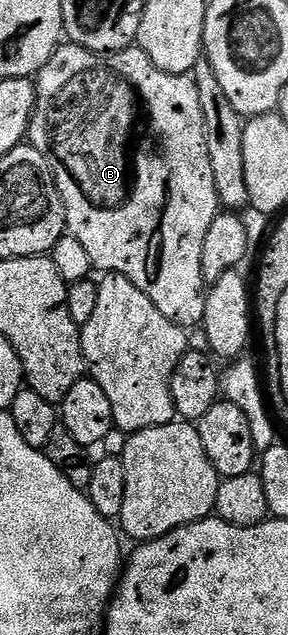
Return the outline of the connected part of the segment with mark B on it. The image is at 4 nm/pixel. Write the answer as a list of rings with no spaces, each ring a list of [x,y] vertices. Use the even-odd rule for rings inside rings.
[[[65,43],[53,52],[49,62],[35,74],[35,84],[37,105],[33,108],[33,118],[29,120],[27,141],[36,149],[48,151],[55,161],[57,156],[57,161],[61,164],[57,165],[56,161],[52,170],[55,183],[59,187],[59,195],[63,199],[68,236],[79,239],[79,244],[85,248],[87,255],[91,255],[94,270],[102,274],[118,273],[131,279],[131,283],[135,283],[135,287],[139,287],[139,291],[143,291],[143,295],[147,295],[147,299],[151,299],[151,303],[155,303],[155,307],[159,307],[159,311],[163,311],[167,319],[171,319],[186,331],[196,330],[205,314],[207,292],[203,279],[203,239],[207,239],[207,230],[219,212],[219,202],[215,191],[215,178],[211,176],[211,155],[207,155],[203,107],[199,107],[199,91],[192,76],[159,71],[159,67],[155,67],[155,63],[147,59],[140,47],[130,47],[121,53],[105,56],[84,49],[81,45]]]

